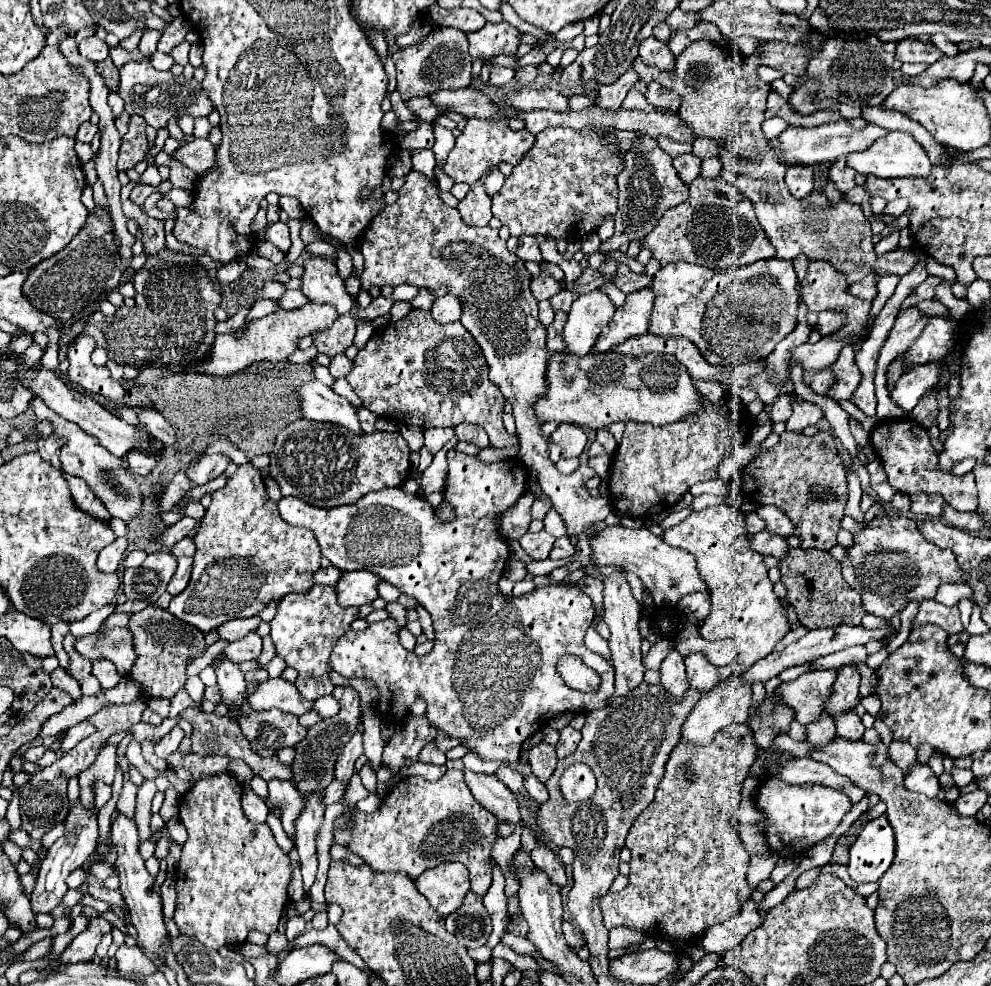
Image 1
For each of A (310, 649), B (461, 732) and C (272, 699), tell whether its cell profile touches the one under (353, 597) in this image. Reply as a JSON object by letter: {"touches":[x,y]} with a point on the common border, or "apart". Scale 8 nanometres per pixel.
{"A":{"touches":[340,603]},"B":{"touches":[364,570]},"C":"apart"}

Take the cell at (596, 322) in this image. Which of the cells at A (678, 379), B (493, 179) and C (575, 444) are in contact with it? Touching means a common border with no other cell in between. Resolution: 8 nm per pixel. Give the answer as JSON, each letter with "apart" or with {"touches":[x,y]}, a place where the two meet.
{"A":{"touches":[579,354]},"B":"apart","C":"apart"}

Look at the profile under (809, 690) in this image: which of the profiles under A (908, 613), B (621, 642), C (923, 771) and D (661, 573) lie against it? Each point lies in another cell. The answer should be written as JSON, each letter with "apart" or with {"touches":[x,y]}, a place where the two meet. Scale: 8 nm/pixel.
{"A":"apart","B":"apart","C":"apart","D":"apart"}

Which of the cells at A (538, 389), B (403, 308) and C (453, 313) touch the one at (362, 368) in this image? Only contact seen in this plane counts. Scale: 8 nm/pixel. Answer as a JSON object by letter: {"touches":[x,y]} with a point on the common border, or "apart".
{"A":{"touches":[484,358]},"B":{"touches":[402,317]},"C":{"touches":[441,322]}}

